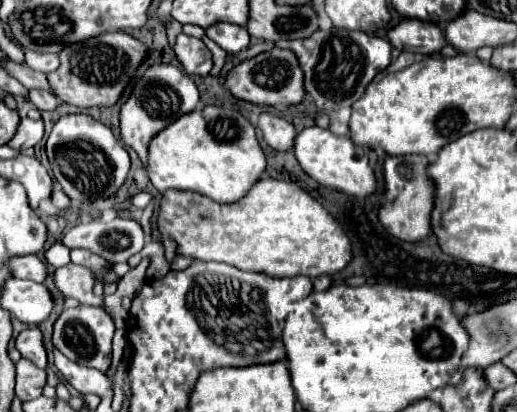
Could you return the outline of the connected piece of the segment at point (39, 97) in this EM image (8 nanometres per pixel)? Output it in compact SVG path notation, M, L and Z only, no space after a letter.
M28 91L28 99L40 111L54 111L58 105L58 99L54 95L50 95L50 91Z

